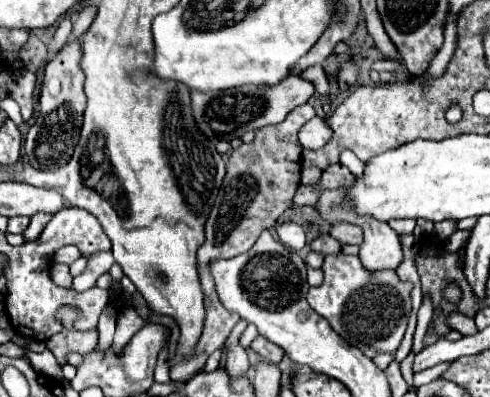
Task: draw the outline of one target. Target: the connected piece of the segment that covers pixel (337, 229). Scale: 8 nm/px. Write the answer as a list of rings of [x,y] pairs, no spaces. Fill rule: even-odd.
[[[335,223],[329,231],[337,241],[341,243],[353,243],[353,245],[361,245],[363,241],[363,233],[357,225],[351,225],[351,223]]]

